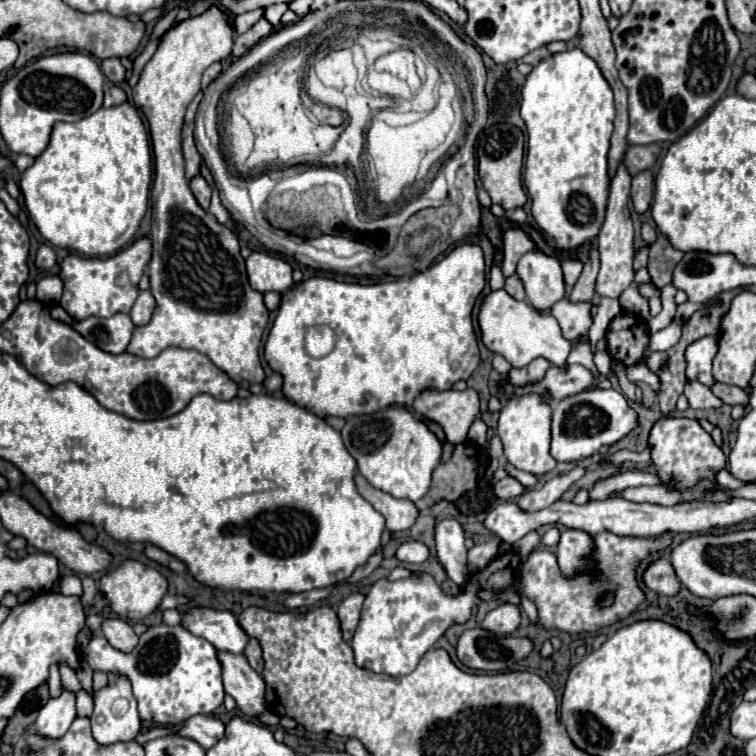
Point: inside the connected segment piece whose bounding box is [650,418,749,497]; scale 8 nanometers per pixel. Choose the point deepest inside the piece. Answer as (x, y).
(681, 448)

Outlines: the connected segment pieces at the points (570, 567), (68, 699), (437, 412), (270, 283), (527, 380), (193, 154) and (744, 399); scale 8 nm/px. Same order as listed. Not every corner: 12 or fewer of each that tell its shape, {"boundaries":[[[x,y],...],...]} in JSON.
{"boundaries":[[[562,530],[556,548],[566,576],[592,568],[592,536]],[[64,690],[42,706],[34,732],[60,738],[74,718],[74,694]],[[424,390],[414,410],[462,444],[480,416],[478,392]],[[274,254],[246,260],[250,286],[262,294],[286,292],[292,266]],[[544,358],[526,368],[512,368],[508,378],[512,386],[540,382],[550,368]],[[198,94],[188,110],[182,128],[182,154],[186,176],[192,180],[200,172],[202,158],[196,152],[192,130],[194,114],[202,100]],[[716,382],[710,390],[724,404],[748,404],[742,388]]]}

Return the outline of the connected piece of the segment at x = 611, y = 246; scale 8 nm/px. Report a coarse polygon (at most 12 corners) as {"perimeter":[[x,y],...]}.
{"perimeter":[[618,168],[598,234],[596,292],[620,296],[634,280],[632,176]]}

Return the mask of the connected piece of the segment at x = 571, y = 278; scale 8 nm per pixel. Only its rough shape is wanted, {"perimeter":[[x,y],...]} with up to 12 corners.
{"perimeter":[[576,258],[562,260],[568,290],[576,284],[582,262]]}

